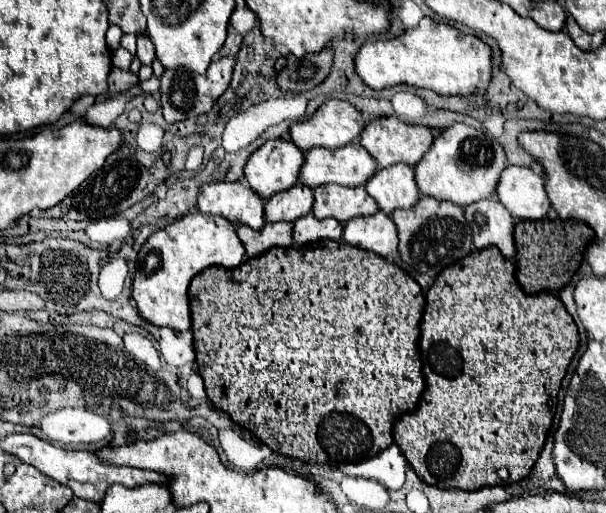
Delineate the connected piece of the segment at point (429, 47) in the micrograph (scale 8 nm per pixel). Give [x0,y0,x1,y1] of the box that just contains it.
[354,17,490,95]

